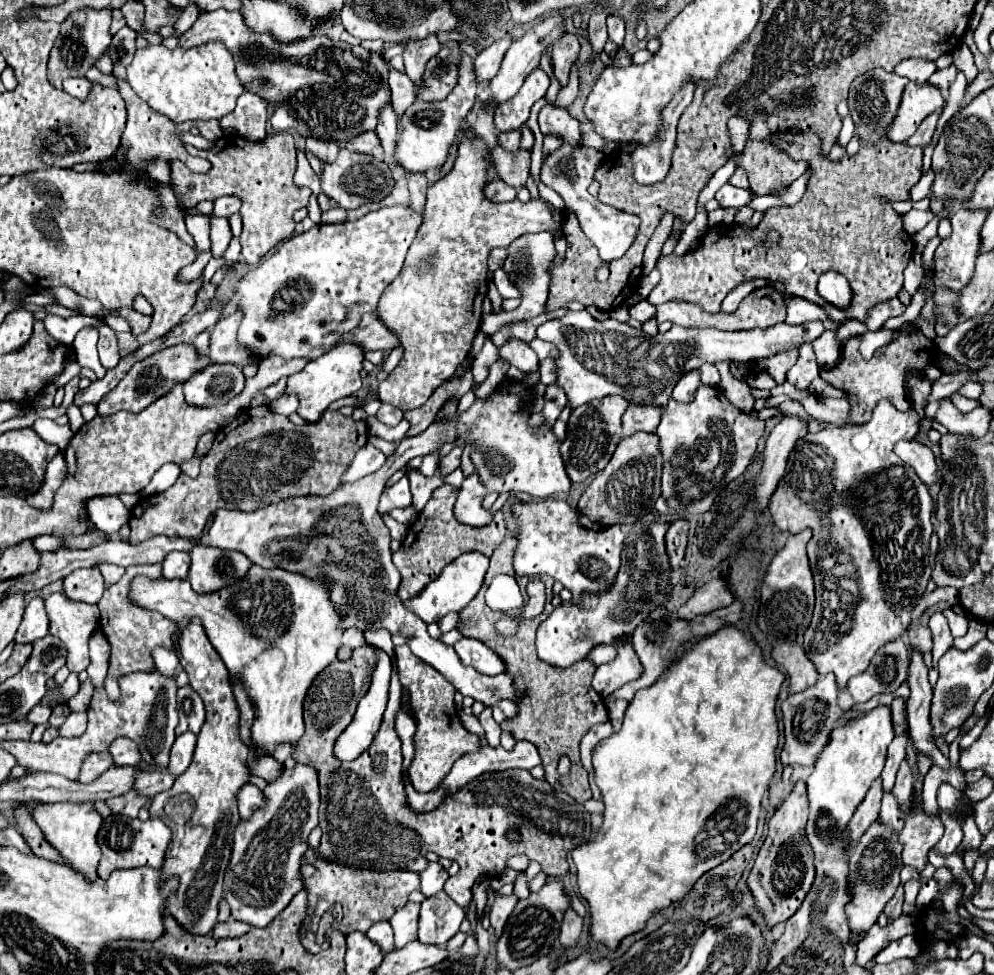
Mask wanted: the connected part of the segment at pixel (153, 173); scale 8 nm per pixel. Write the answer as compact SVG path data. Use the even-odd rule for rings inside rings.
M157 159L157 161L153 161L149 167L145 167L145 171L147 171L147 176L149 176L151 180L167 186L171 185L170 165L168 162Z

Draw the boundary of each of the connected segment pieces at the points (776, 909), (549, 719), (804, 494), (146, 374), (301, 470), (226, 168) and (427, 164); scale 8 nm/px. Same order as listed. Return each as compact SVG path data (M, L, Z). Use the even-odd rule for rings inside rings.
M797 781L791 795L777 807L775 815L769 819L767 839L765 839L765 843L755 859L755 865L749 873L747 885L759 905L759 909L765 913L769 927L789 919L799 909L799 905L803 903L805 895L809 893L809 889L815 881L815 853L811 853L811 845L807 845L807 837L805 837L807 815L809 815L807 785L805 785L805 781ZM759 887L771 899L771 907L767 907L765 903L759 903Z
M507 537L491 555L491 565L489 571L485 575L485 583L481 587L481 591L477 593L477 597L459 613L461 615L461 623L457 625L457 629L465 635L465 637L475 637L479 641L483 641L485 645L489 645L505 663L507 673L513 677L515 681L515 689L519 691L519 701L517 701L517 715L511 719L505 719L501 723L503 731L511 733L515 737L515 741L531 741L537 745L541 759L543 759L543 769L545 769L545 781L551 783L555 789L565 791L567 795L571 795L577 803L585 803L587 799L593 797L591 789L589 789L589 779L587 779L587 771L581 765L579 759L579 743L581 737L597 723L607 723L609 715L607 715L607 707L605 701L599 693L595 693L595 689L591 689L591 677L595 673L595 665L589 663L586 659L581 659L567 669L561 667L551 667L545 661L541 661L535 653L535 631L537 627L547 619L547 615L551 615L553 607L551 607L551 587L553 587L553 579L551 577L543 577L541 581L547 587L547 605L545 611L541 613L541 617L531 619L531 625L521 625L517 635L511 639L501 637L499 633L495 633L495 621L501 617L501 611L493 611L487 607L485 603L485 591L491 583L491 579L499 573L509 573L515 575L513 571L513 555L515 555L515 545L519 541ZM561 755L569 755L571 757L571 775L569 777L561 777L557 773L557 761Z
M883 399L873 409L869 423L827 427L819 433L807 433L791 451L787 471L771 495L773 523L781 531L787 529L789 533L799 533L807 527L813 529L807 553L815 577L817 603L813 621L805 633L803 649L815 663L819 675L835 673L839 687L845 687L851 677L865 673L877 649L899 639L907 631L911 611L925 593L931 577L929 539L933 533L933 499L929 495L929 487L919 483L917 475L913 475L913 471L909 471L909 467L905 467L893 453L897 439L916 438L919 421L920 417L913 408L901 413L891 405L891 401ZM889 467L903 467L905 471L901 475L897 473L897 481L901 477L905 483L893 483L891 479L895 479L895 469Z
M175 345L175 347L169 347L165 351L159 351L159 353L151 355L149 359L135 363L131 367L131 371L121 379L121 383L97 403L97 411L103 417L113 415L115 411L121 411L121 409L131 411L131 413L139 413L145 407L149 407L155 399L165 395L173 385L187 381L195 371L199 371L207 365L209 365L209 359L199 357L195 347L191 347L191 345Z
M259 405L245 409L233 423L217 431L215 443L211 451L201 459L201 473L193 479L189 475L181 475L177 483L151 497L143 497L131 511L131 545L139 545L151 537L167 535L167 537L189 537L199 539L201 531L205 529L205 523L209 517L219 509L239 509L239 511L255 511L271 503L279 503L287 497L299 497L299 495L329 495L341 485L341 477L349 469L355 453L367 443L369 433L365 431L359 435L357 421L351 417L345 417L341 413L325 413L317 429L313 431L313 425L305 425L303 433L297 431L297 425L289 421L289 417L271 413L269 405Z
M235 133L221 137L213 149L201 151L201 157L207 157L213 163L213 169L207 175L197 175L187 169L181 161L171 163L173 191L179 199L179 205L189 209L205 199L217 199L223 195L237 195L242 201L241 259L257 265L261 257L275 247L277 243L289 239L295 233L293 213L309 203L311 189L297 187L293 175L297 169L297 149L293 145L291 133L273 133L263 141L247 141Z
M463 55L459 63L459 81L455 89L447 95L447 99L439 103L415 103L405 111L399 123L395 157L407 173L443 167L443 163L449 157L449 149L455 145L459 137L459 131L467 119L467 113L475 105L475 97L477 97L477 77L473 69L473 59L469 55Z

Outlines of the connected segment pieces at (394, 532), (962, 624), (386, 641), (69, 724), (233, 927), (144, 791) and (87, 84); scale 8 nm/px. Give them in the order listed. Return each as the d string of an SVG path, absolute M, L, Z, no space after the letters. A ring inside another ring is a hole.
M383 515L383 519L385 519L385 525L389 527L393 539L403 539L403 537L407 535L407 525L403 525L403 523L395 521L395 519L391 519L389 515Z
M951 607L945 609L944 615L948 620L949 627L951 627L951 631L953 631L955 637L961 637L961 635L967 633L969 625L968 617L955 614Z
M371 625L371 627L364 632L364 638L367 643L380 648L390 657L394 655L395 646L391 640L389 631L386 629Z
M71 712L66 718L62 727L59 728L59 735L73 738L82 735L87 727L87 712Z
M225 921L225 923L217 923L213 929L213 935L217 937L239 937L243 933L247 933L251 929L251 925L241 923L241 921Z
M165 769L161 771L153 771L153 773L139 773L137 775L137 783L135 783L135 789L141 797L147 797L149 801L161 793L161 791L167 791L171 785L173 785L175 777L169 775Z
M79 77L67 79L67 81L63 81L63 89L65 89L69 95L85 101L85 99L91 95L91 81L89 81L89 79L79 79Z

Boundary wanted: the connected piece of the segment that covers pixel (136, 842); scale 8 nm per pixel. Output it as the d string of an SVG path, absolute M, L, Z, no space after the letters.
M111 815L103 821L97 841L103 851L97 873L101 879L107 879L109 873L115 869L133 869L133 867L145 867L145 865L159 869L163 865L163 857L171 841L171 829L159 819L139 821L139 819L129 819L123 815Z

